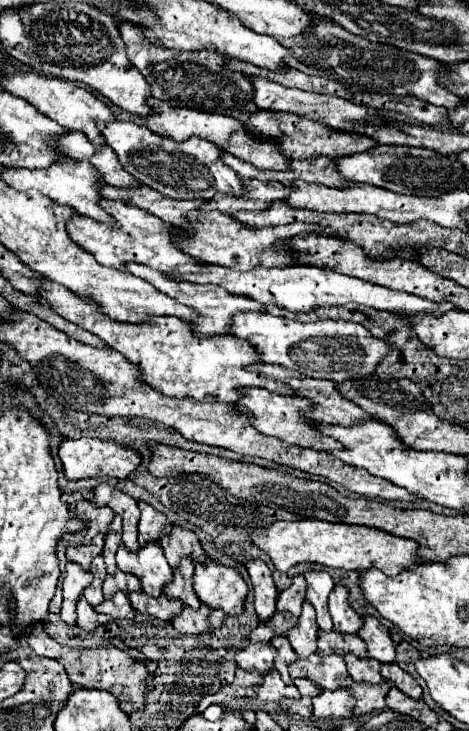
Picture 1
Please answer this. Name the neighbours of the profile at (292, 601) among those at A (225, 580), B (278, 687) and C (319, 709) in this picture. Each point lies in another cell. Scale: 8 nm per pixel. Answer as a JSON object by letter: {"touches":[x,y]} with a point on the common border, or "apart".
{"A":"apart","B":"apart","C":"apart"}

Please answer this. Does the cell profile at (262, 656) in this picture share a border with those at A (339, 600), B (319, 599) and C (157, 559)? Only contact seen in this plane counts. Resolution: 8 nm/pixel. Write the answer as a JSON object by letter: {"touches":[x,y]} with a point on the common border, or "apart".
{"A":"apart","B":"apart","C":"apart"}

